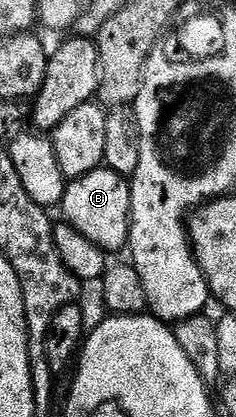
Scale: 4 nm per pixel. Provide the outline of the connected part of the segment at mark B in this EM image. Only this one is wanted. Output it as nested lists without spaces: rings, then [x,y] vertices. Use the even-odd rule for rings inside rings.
[[[108,168],[87,172],[87,176],[72,179],[66,185],[59,210],[65,213],[62,214],[64,221],[83,232],[83,236],[87,236],[87,240],[91,240],[91,244],[95,244],[100,250],[124,251],[129,245],[130,185],[130,179],[126,175],[117,174]]]

